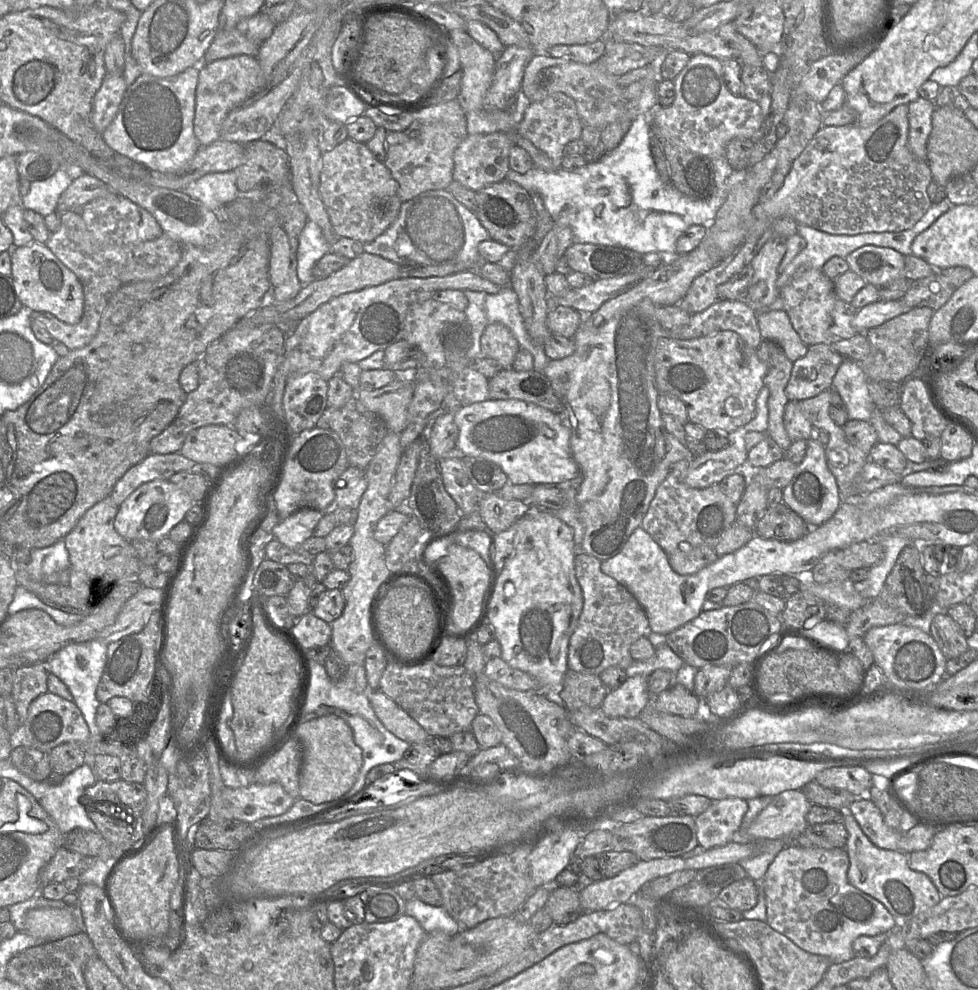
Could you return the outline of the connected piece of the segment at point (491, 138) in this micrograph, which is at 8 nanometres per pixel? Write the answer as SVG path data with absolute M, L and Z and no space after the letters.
M506 132L468 134L453 155L453 179L474 192L504 180L510 169L509 152L514 144L512 134Z

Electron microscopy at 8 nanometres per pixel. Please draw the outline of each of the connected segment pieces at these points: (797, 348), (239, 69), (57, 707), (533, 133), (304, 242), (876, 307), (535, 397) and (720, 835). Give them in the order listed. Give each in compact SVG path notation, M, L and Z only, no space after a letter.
M784 310L758 311L757 322L763 341L778 344L790 361L795 362L807 354L808 346L802 342Z
M237 55L211 63L202 61L195 92L193 119L193 130L199 145L207 146L220 139L221 127L228 113L266 85L266 78L256 57Z
M47 692L38 696L30 704L27 718L18 728L18 741L16 742L48 753L56 746L67 742L84 745L90 737L88 725L76 704Z
M556 92L541 101L531 102L514 134L531 141L556 166L560 166L564 157L563 149L565 145L579 139L582 129L583 124L577 113L574 100L564 93Z
M308 220L298 238L297 276L302 285L312 282L313 266L331 250L331 244L326 240L321 228L312 220Z
M902 299L892 301L878 300L857 310L852 320L852 326L858 333L865 333L910 309L912 308L908 308Z
M502 369L488 382L489 398L495 400L518 399L546 408L561 415L564 404L544 373L535 369L517 371Z
M730 797L713 801L704 812L695 817L698 845L708 850L724 846L732 841L739 831L742 819L747 810L748 804L744 799Z

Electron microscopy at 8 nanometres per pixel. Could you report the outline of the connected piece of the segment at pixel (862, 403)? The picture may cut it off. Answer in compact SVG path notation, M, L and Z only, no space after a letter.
M844 358L833 378L832 388L847 407L848 421L870 422L876 407L868 391L868 382L861 366L852 359Z

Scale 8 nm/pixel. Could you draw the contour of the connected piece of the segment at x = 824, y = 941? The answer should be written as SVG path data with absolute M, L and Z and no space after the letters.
M787 845L776 855L762 880L767 908L766 923L806 952L828 957L834 963L853 959L852 944L856 938L888 933L896 922L881 902L848 882L849 864L845 848L827 850Z

